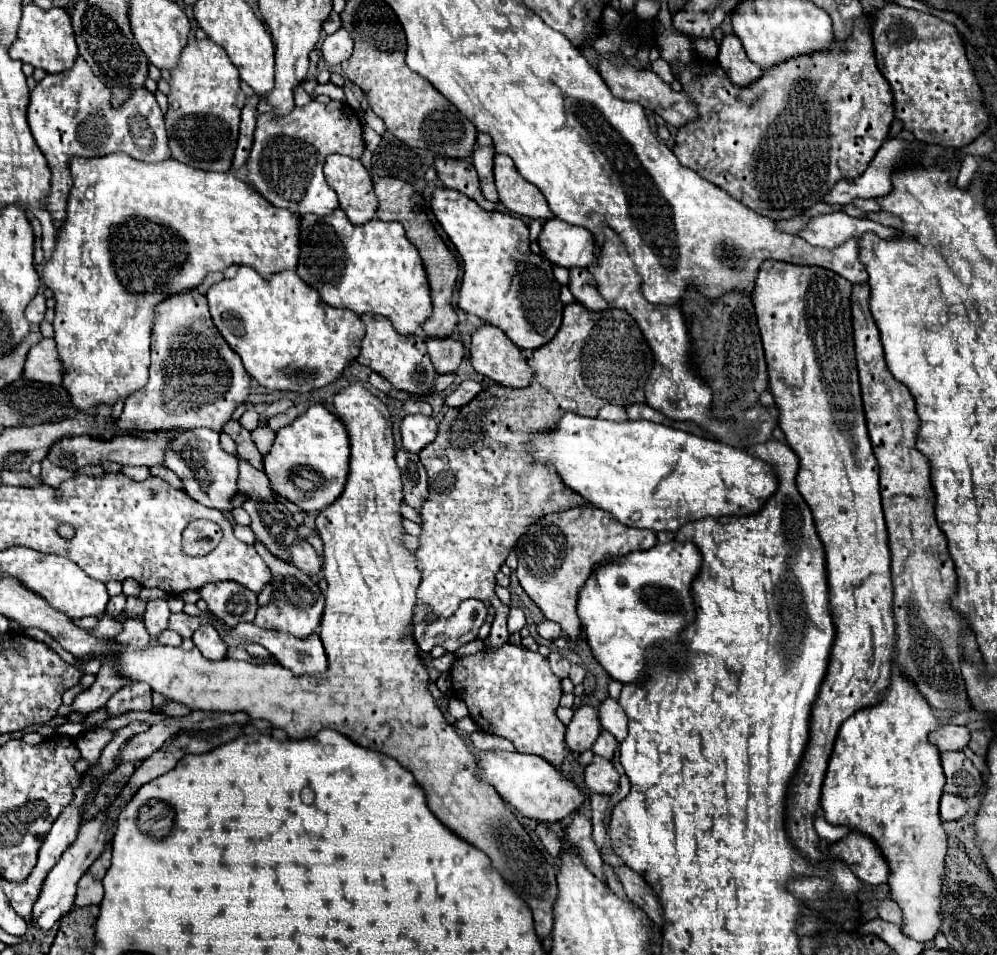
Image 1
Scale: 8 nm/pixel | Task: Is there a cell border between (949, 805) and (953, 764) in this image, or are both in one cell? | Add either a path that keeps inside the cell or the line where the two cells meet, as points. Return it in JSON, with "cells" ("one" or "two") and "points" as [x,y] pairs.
{"cells":"two","points":[[943,792],[950,793],[951,795],[960,796],[960,798],[963,798],[965,801]]}

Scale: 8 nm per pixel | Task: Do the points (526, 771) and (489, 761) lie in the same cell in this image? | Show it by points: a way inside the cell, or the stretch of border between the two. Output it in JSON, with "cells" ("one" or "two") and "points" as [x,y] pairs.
{"cells":"one","points":[[508,773]]}

